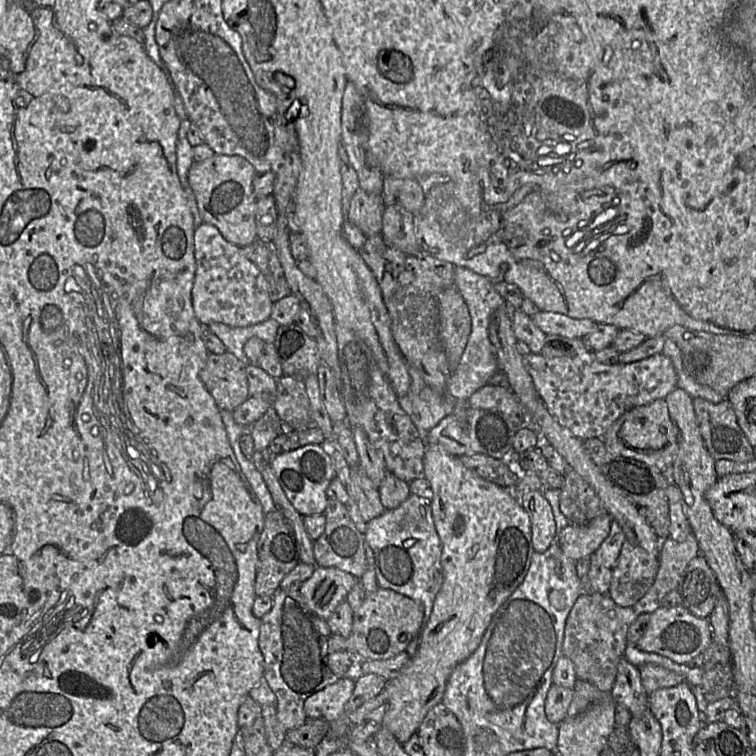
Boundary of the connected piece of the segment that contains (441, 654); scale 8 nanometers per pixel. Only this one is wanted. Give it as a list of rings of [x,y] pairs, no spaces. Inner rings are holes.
[[[426,444],[423,458],[422,476],[429,482],[433,491],[431,510],[434,526],[439,535],[442,546],[440,563],[442,568],[443,581],[442,586],[435,597],[431,615],[420,631],[419,645],[416,653],[410,657],[409,662],[394,678],[386,681],[384,687],[384,691],[387,693],[387,710],[379,725],[386,728],[401,745],[407,742],[413,734],[416,734],[428,711],[432,707],[441,703],[449,676],[458,664],[465,661],[478,648],[482,636],[487,629],[493,614],[523,582],[528,572],[532,556],[535,553],[532,545],[531,523],[529,516],[527,512],[520,506],[510,490],[483,479],[468,469],[460,461],[459,457],[447,453],[441,447],[435,444]]]

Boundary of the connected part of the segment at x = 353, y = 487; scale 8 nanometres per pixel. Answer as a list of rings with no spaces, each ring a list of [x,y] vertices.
[[[359,465],[351,467],[351,485],[345,488],[350,499],[357,504],[359,513],[366,523],[385,511],[380,501],[378,487]]]

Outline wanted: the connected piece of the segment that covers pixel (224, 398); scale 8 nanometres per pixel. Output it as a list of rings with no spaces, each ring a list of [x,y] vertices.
[[[230,352],[209,353],[200,379],[220,410],[232,412],[250,396],[246,365]]]

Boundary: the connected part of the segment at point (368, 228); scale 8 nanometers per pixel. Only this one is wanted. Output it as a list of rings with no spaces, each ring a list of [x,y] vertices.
[[[358,188],[351,198],[347,219],[366,236],[381,234],[385,206],[382,195]]]

